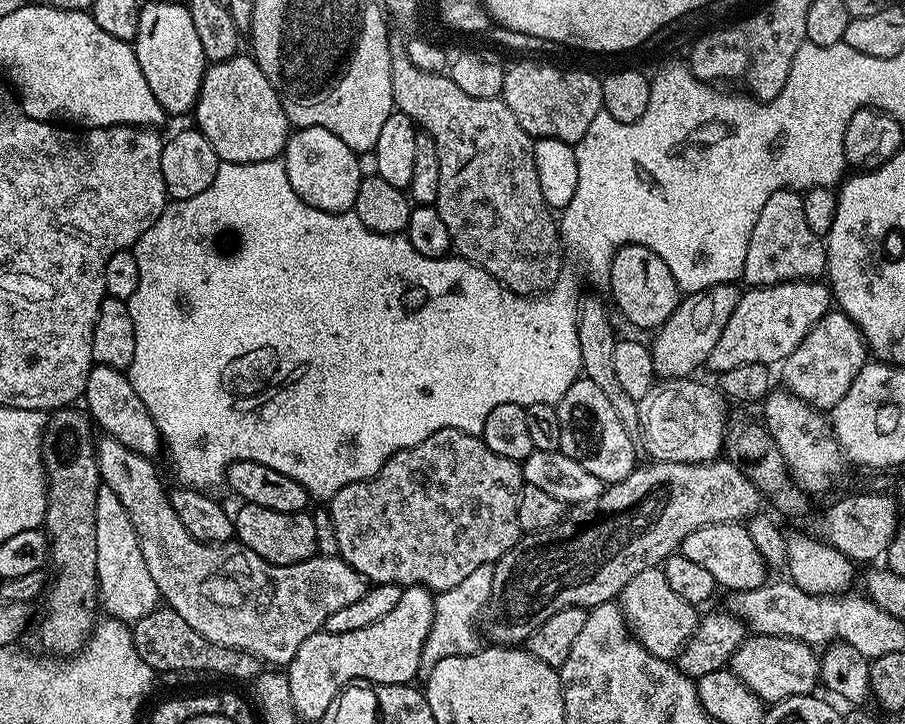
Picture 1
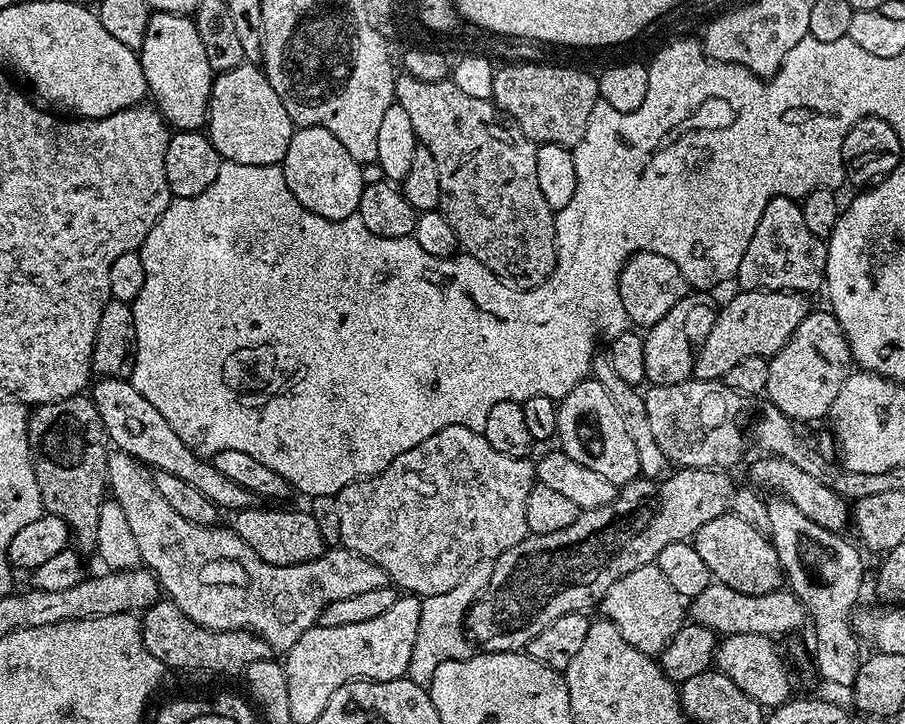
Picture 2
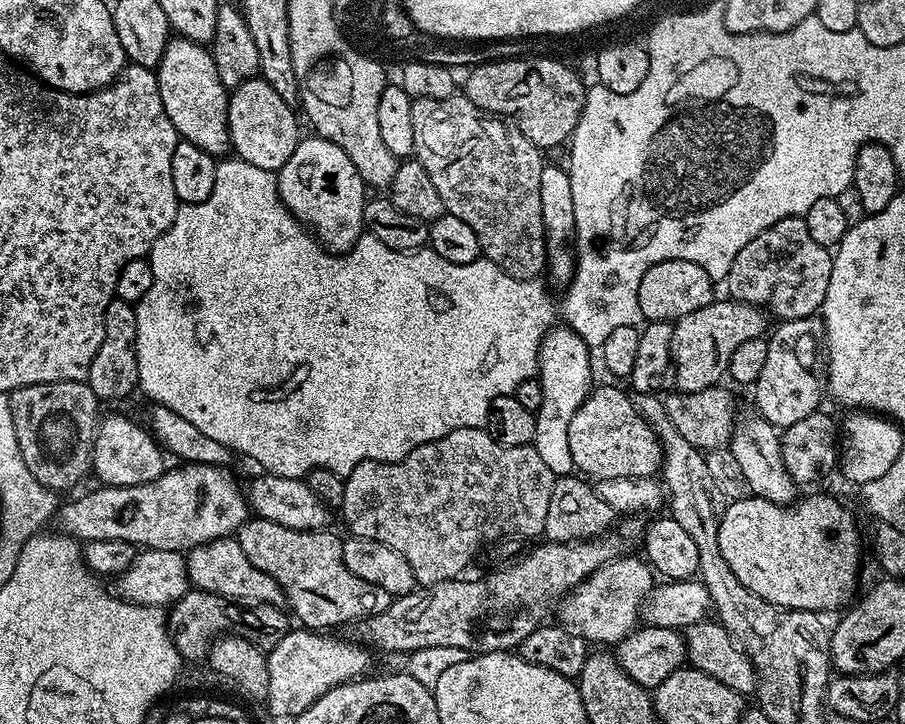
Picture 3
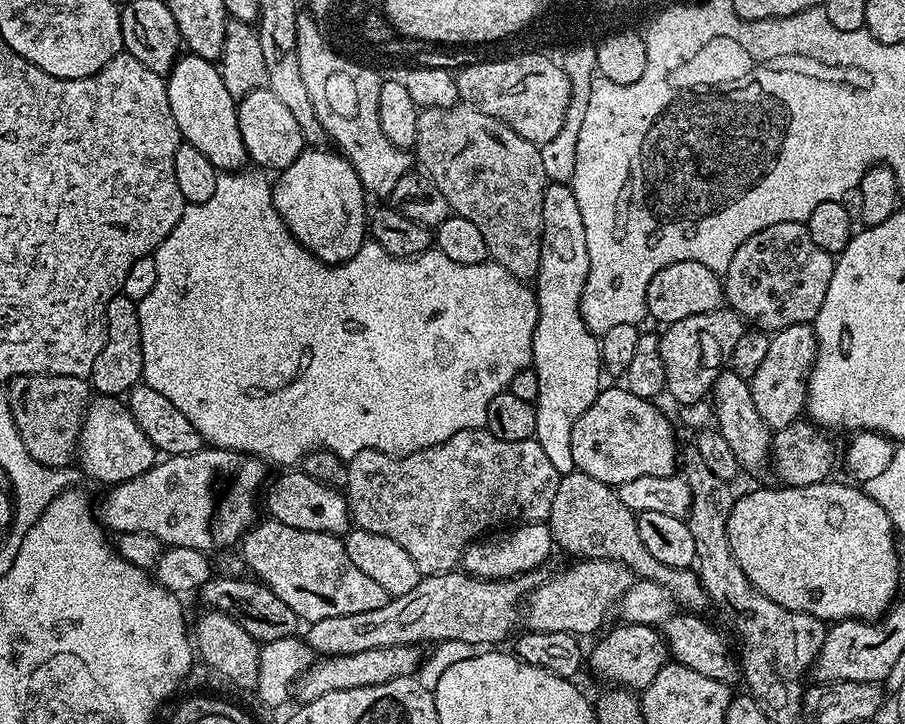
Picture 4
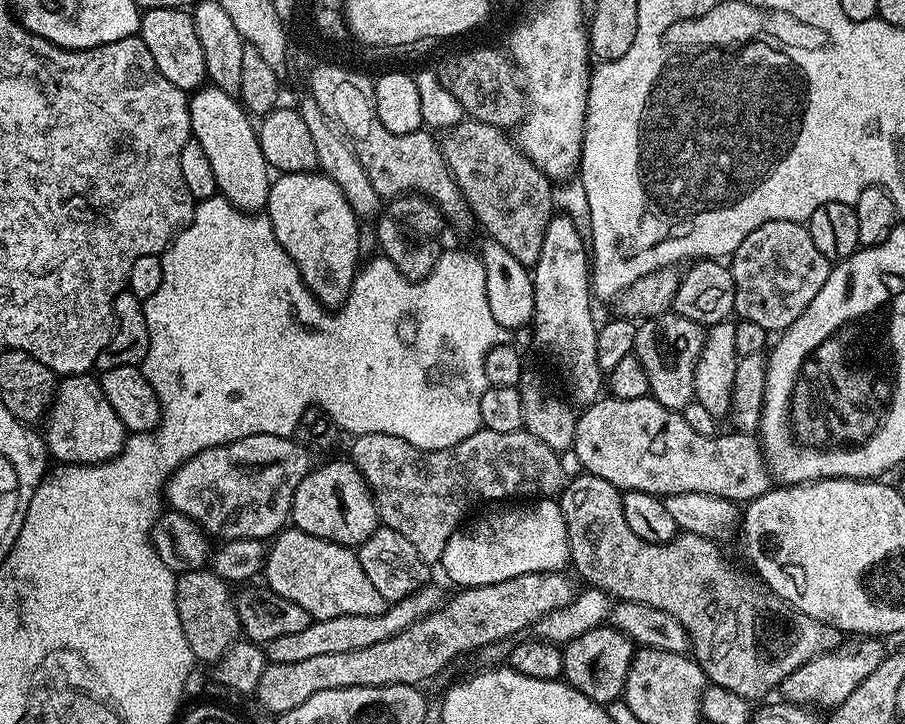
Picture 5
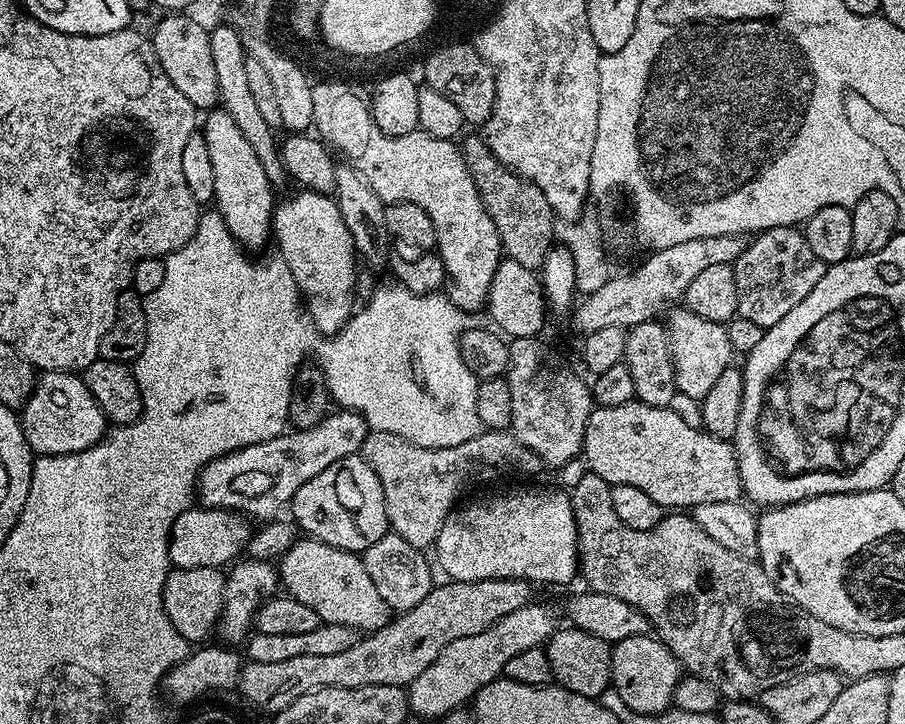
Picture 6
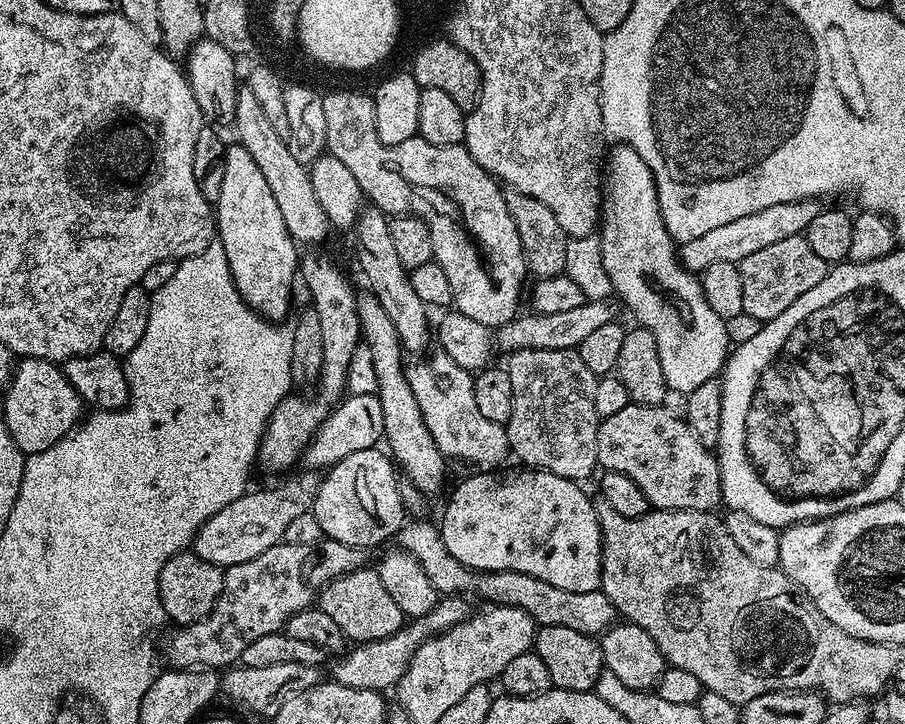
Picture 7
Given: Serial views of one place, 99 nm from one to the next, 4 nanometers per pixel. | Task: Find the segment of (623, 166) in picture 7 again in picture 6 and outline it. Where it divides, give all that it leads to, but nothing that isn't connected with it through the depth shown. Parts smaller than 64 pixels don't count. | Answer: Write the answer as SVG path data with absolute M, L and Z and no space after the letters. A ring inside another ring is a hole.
M676 307L669 314L668 320L666 319L668 340L672 344L676 391L690 394L690 398L701 401L706 394L710 394L722 370L726 370L733 363L734 353L730 346L730 338L726 338L724 324L703 320L686 307Z

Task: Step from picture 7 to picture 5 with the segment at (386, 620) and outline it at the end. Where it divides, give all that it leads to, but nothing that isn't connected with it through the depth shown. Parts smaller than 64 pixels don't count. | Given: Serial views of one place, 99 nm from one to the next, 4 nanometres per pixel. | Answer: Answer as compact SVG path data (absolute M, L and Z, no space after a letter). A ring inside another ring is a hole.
M292 527L277 532L267 545L262 560L262 576L268 579L265 580L267 587L282 594L282 598L290 598L290 602L298 602L298 606L309 612L313 620L329 620L342 614L382 614L388 609L389 601L384 600L382 594L378 594L378 589L371 584L370 578L366 578L366 570L362 570L359 555L351 547L323 540L316 534L306 534L303 527Z

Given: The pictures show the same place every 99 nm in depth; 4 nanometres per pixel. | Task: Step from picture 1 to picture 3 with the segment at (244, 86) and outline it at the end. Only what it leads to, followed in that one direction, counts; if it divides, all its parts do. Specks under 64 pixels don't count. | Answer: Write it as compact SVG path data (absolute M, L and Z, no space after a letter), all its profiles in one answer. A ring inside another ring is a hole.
M260 79L246 80L231 89L228 97L228 139L231 151L239 159L262 170L279 173L290 154L294 154L300 145L302 133L291 106L280 97L281 89L268 80Z

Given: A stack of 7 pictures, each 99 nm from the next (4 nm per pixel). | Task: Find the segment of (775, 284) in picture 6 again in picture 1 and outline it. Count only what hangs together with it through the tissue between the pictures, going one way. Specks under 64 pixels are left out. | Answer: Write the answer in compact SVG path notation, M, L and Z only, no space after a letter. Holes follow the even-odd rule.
M790 188L770 194L766 206L762 206L762 214L758 214L758 222L754 222L750 246L746 246L743 283L765 288L791 280L815 280L825 275L827 267L828 250L822 237L814 234L806 223L803 195Z

